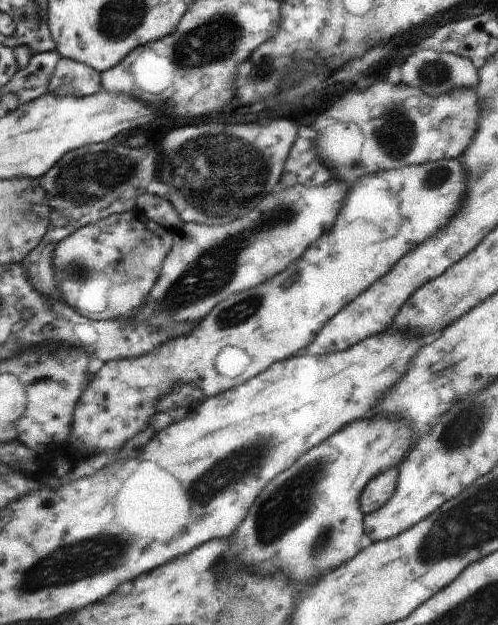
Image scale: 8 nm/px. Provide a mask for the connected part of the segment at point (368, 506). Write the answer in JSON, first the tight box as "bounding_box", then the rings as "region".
{"bounding_box":[359,467,398,514],"region":[[[398,467],[373,477],[362,490],[359,506],[363,514],[369,514],[388,503],[397,487]]]}

